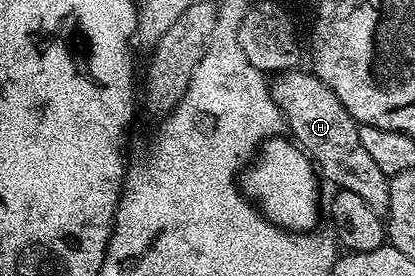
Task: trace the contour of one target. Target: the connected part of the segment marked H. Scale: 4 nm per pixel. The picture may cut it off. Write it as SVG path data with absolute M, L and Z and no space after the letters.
M302 70L281 72L275 78L278 80L270 83L270 96L286 116L289 130L294 130L293 140L310 156L325 182L327 179L335 183L335 188L364 197L364 201L380 213L389 212L390 179L382 172L380 165L372 161L368 149L360 145L360 124L350 116L348 109L344 109L340 97L336 97L336 93L332 93L322 79L309 70Z

